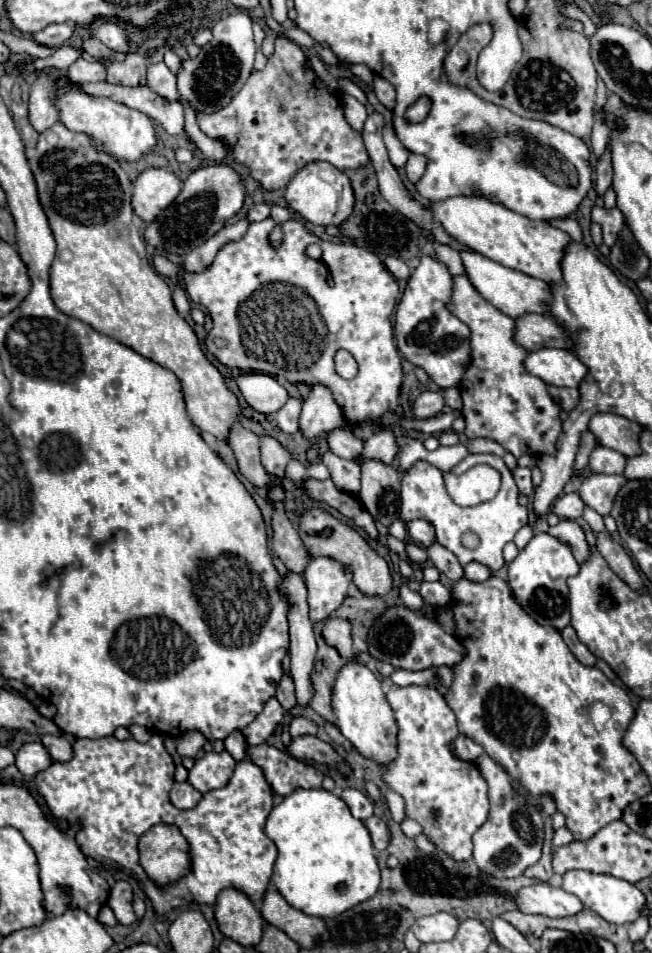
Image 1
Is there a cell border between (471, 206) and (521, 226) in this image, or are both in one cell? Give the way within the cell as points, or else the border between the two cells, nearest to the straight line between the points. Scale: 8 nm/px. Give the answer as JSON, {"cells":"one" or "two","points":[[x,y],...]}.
{"cells":"one","points":[[496,208]]}

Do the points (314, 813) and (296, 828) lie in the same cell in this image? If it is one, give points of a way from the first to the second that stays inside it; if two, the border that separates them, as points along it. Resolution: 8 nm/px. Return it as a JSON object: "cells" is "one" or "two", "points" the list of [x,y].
{"cells":"one","points":[[295,826]]}

